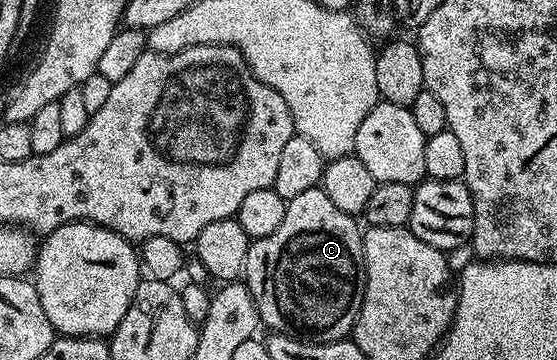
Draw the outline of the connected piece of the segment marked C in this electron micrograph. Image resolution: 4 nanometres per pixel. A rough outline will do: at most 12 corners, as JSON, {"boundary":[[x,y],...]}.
{"boundary":[[315,186],[250,242],[270,332],[333,343],[365,292],[363,231]]}

